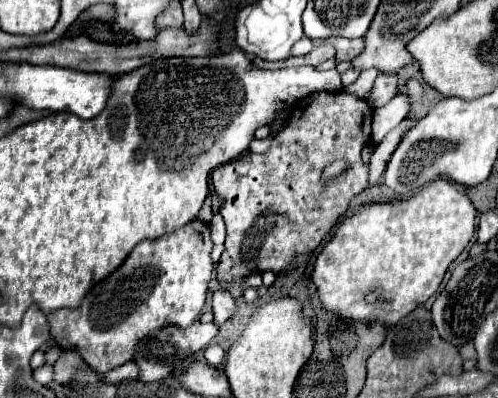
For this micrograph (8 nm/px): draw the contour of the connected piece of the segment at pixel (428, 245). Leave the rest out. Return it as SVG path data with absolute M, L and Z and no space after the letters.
M438 179L408 201L374 203L362 207L362 211L352 217L342 217L332 239L316 255L314 263L312 281L318 289L322 307L350 321L382 321L386 325L396 325L438 291L450 263L464 251L474 235L476 213L468 195L460 193L450 181Z

